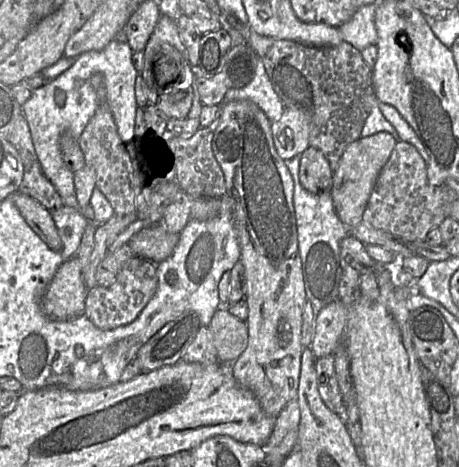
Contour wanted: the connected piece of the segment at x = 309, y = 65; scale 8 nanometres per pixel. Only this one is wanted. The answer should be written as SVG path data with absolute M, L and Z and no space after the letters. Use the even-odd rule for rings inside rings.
M227 16L227 22L237 31L241 33L247 45L249 45L262 60L266 73L271 81L274 91L278 95L279 99L283 103L286 108L296 108L303 112L305 112L310 118L310 135L309 135L309 146L314 147L320 150L327 160L330 163L330 167L333 171L336 170L339 160L346 149L346 147L358 140L361 137L361 132L364 127L365 121L369 116L373 106L377 104L379 101L376 98L373 82L372 82L372 69L366 64L363 60L361 52L354 48L347 42L342 41L340 44L335 46L310 46L306 44L302 44L301 42L294 42L290 40L280 40L267 36L262 36L254 32L248 25L243 25L239 22L239 20L235 16Z

